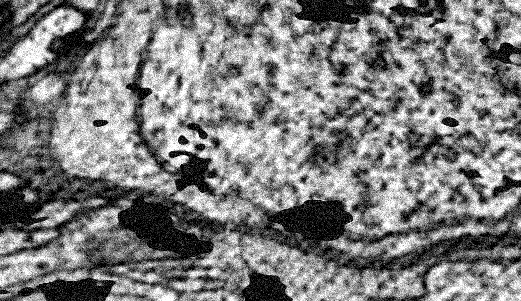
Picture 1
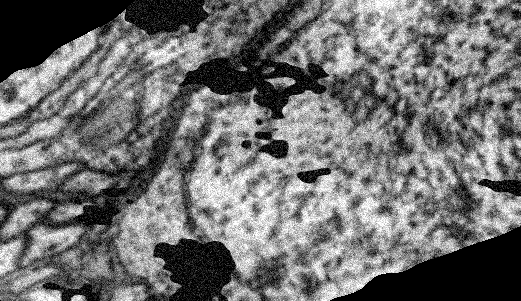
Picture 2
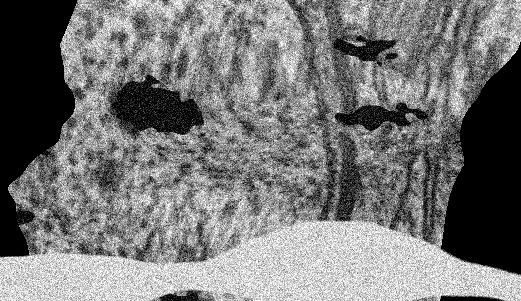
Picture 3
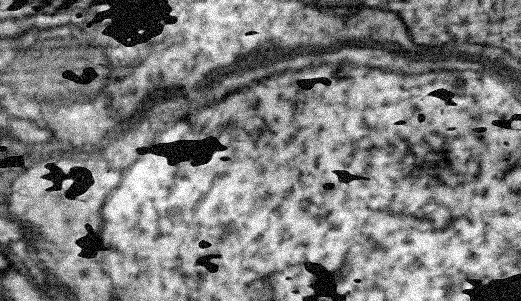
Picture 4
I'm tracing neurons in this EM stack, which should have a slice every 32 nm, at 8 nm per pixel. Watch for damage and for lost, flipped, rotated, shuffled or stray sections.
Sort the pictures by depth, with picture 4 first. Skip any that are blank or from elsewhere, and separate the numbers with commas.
4, 3, 2, 1

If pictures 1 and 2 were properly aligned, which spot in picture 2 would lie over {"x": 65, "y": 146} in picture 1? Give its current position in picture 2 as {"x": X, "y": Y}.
{"x": 130, "y": 238}

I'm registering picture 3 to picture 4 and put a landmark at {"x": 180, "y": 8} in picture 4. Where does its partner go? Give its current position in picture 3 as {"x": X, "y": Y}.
{"x": 409, "y": 148}

